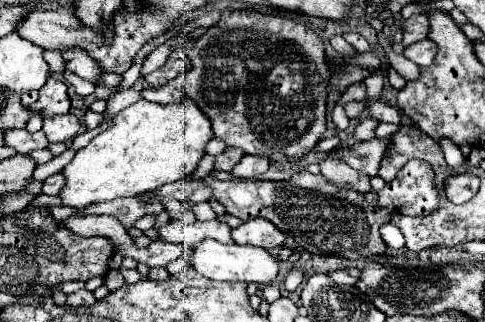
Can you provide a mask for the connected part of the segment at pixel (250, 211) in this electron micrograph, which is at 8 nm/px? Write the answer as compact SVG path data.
M412 159L400 169L392 183L368 193L360 193L352 187L336 187L322 175L312 175L306 169L294 173L288 181L218 181L212 177L204 177L204 181L214 187L214 199L226 207L228 215L236 215L242 221L256 217L268 219L312 255L364 259L386 253L388 245L382 241L378 229L388 223L396 211L402 215L424 215L438 205L438 191L432 177L434 171L430 165Z

